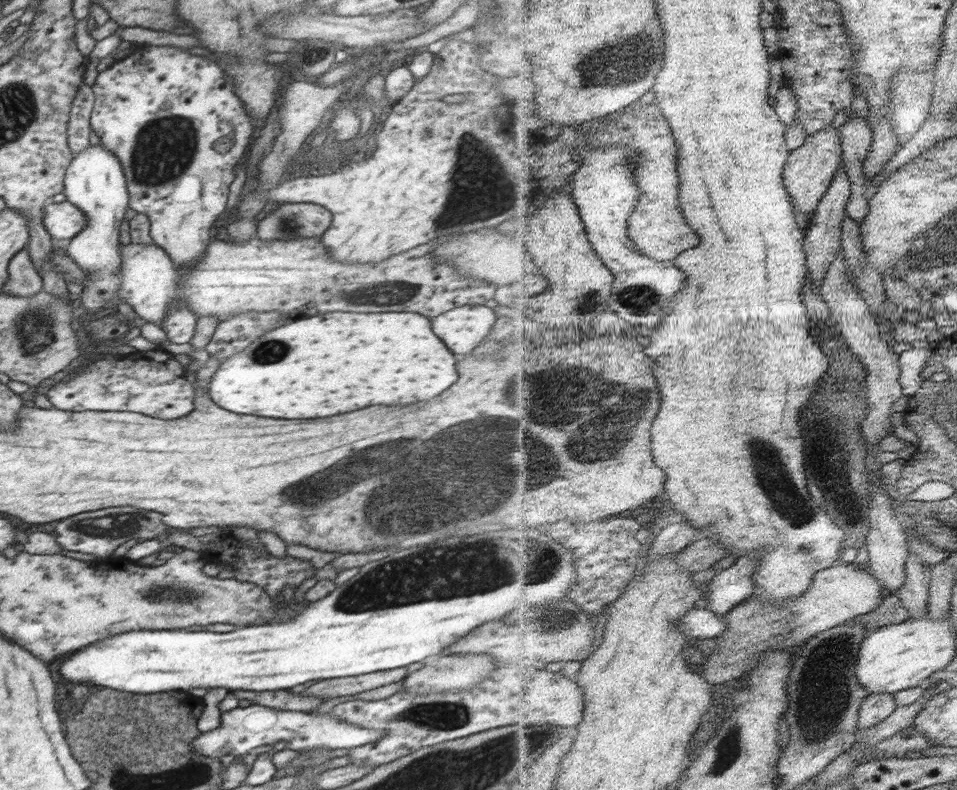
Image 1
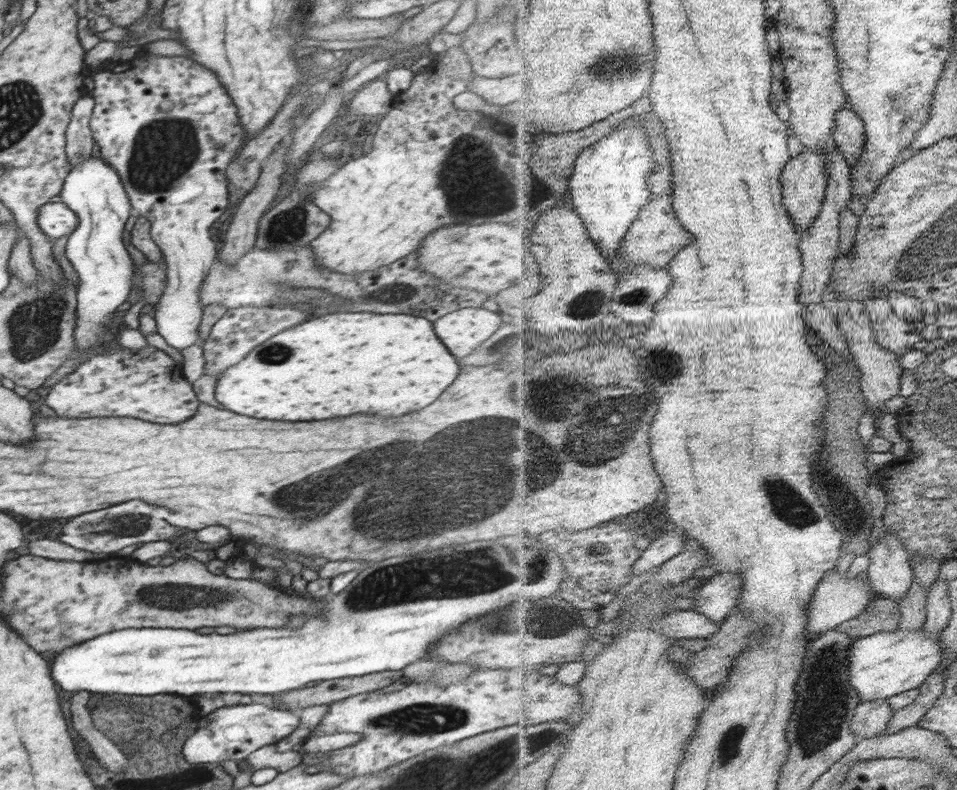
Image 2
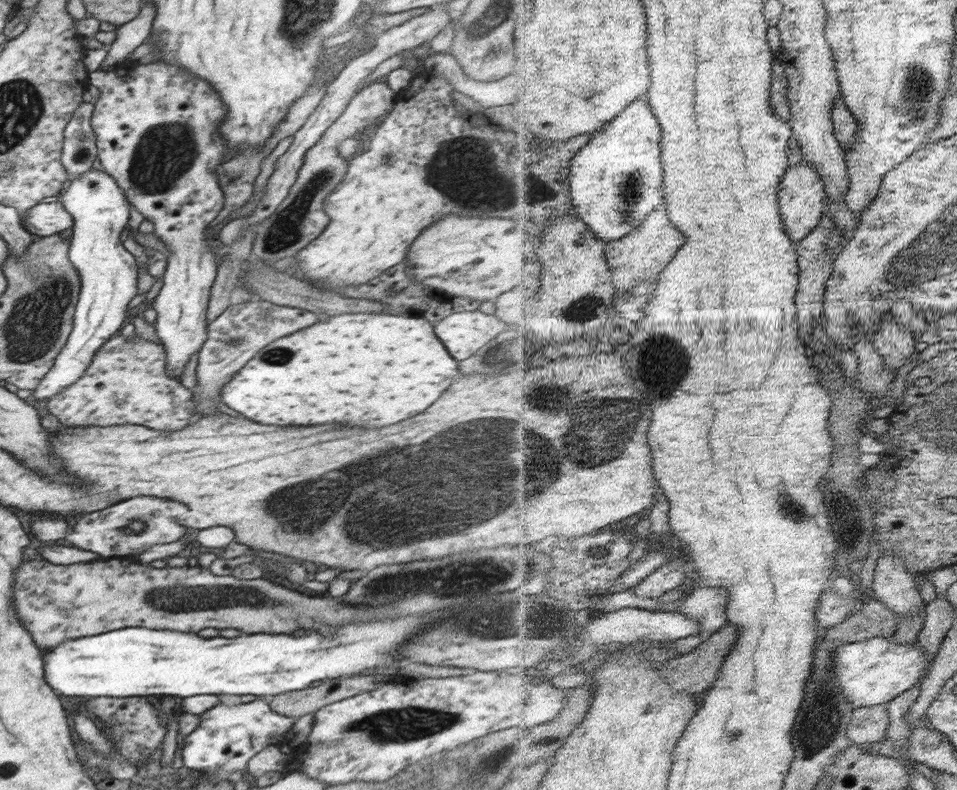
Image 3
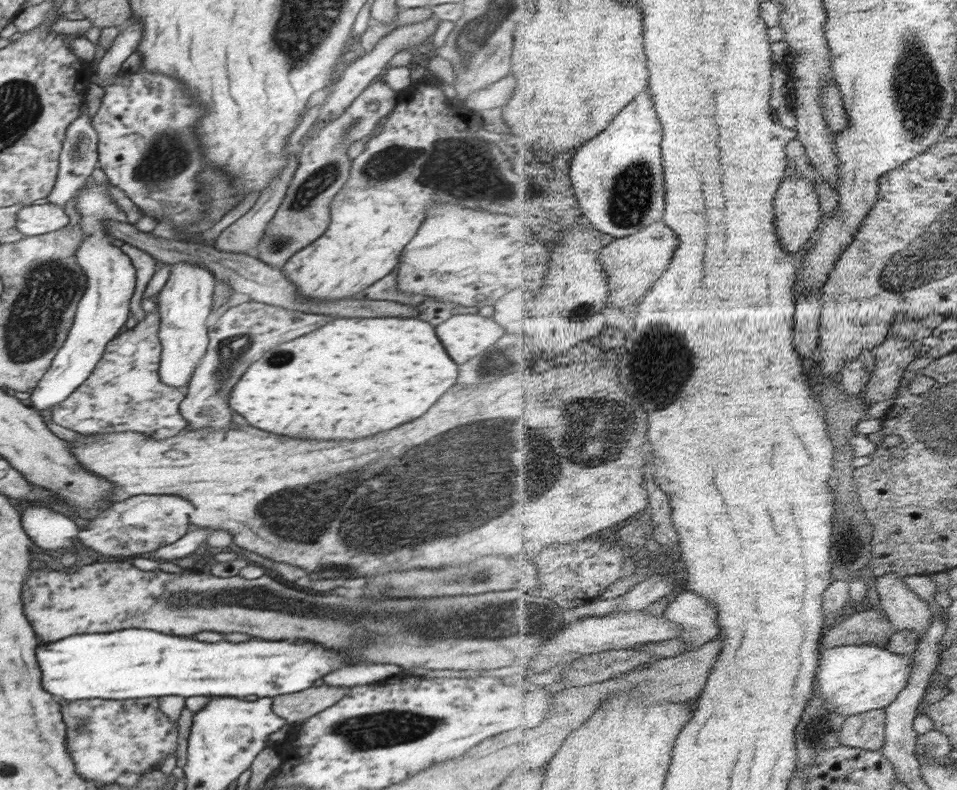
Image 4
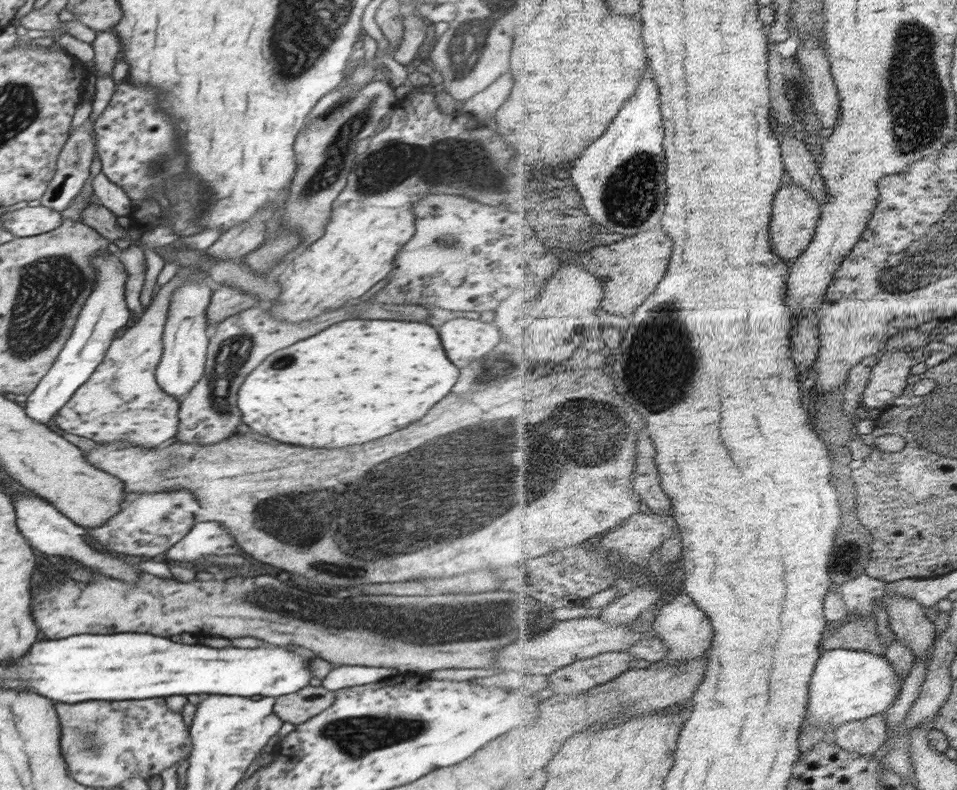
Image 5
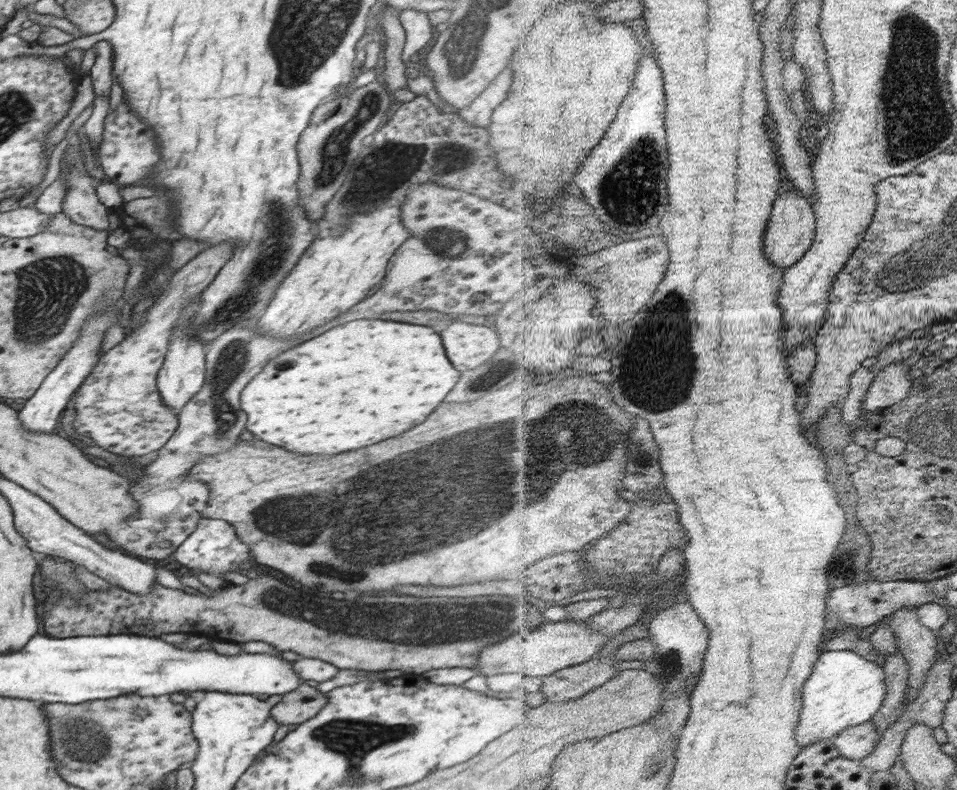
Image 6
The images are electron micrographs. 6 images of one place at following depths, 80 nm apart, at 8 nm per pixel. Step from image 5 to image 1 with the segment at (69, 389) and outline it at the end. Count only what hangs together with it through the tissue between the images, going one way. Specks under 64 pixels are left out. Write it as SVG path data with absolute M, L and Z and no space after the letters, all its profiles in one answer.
M101 141L98 145L89 144L86 150L74 155L66 171L63 182L66 201L79 208L88 219L86 228L78 232L66 248L72 260L90 277L88 286L83 288L84 292L78 298L88 314L114 306L111 300L120 289L123 263L123 258L120 258L120 225L129 206L126 183L120 161L111 150L103 147Z

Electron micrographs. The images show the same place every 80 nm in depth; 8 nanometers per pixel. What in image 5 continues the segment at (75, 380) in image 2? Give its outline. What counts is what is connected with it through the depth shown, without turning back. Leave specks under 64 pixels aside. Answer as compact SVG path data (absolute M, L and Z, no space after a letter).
M181 266L168 284L157 289L150 306L146 308L143 315L134 324L123 330L117 339L111 342L104 360L95 368L95 371L88 377L88 380L71 396L71 399L58 411L55 416L56 426L63 432L76 434L90 438L94 442L130 442L134 446L144 448L156 448L162 442L174 438L179 427L179 404L180 402L164 392L158 386L155 370L159 365L163 354L163 332L167 323L169 304L171 298L182 281L209 281L209 274L200 267Z

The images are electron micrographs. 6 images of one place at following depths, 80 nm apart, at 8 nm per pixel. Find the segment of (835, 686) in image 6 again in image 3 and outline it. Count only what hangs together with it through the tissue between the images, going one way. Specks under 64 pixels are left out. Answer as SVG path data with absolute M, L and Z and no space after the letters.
M877 636L840 645L835 654L835 666L832 667L837 674L837 684L846 691L848 699L854 703L854 709L860 709L892 703L922 682L933 662L934 658L927 656L921 642L904 644L897 642L895 637Z

